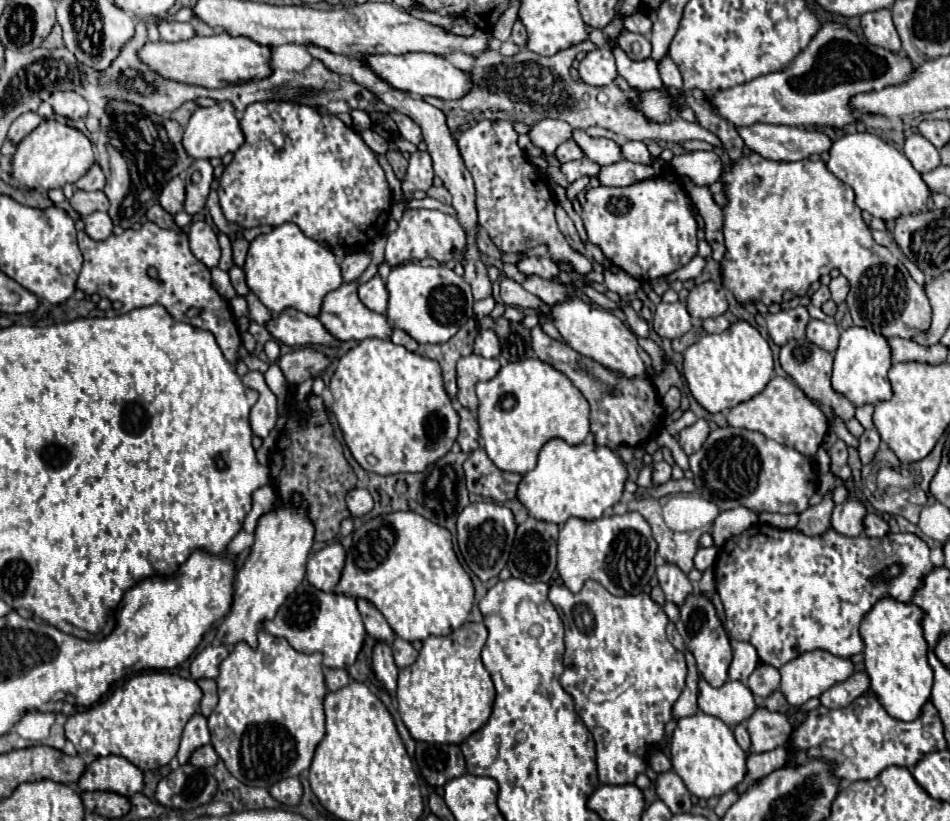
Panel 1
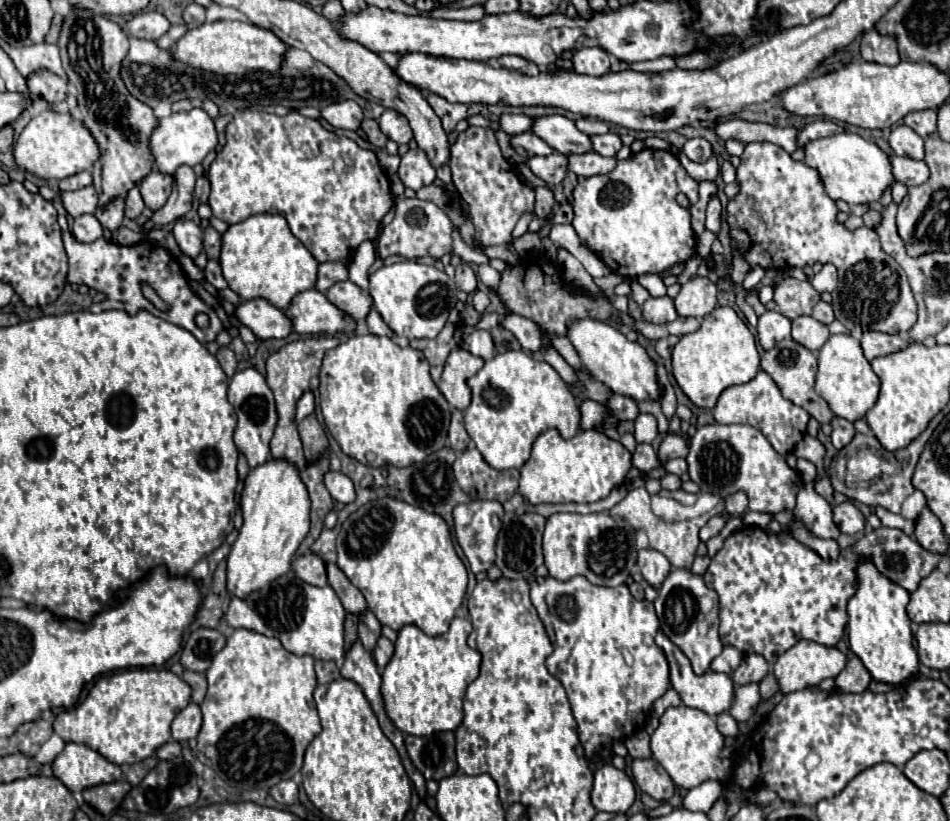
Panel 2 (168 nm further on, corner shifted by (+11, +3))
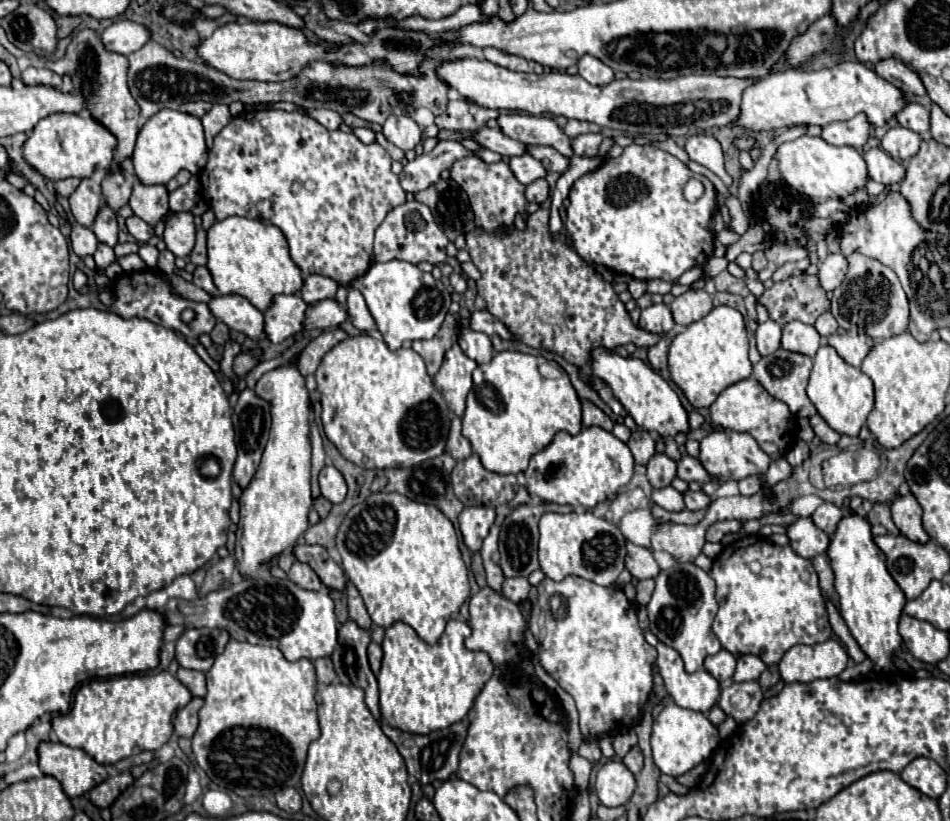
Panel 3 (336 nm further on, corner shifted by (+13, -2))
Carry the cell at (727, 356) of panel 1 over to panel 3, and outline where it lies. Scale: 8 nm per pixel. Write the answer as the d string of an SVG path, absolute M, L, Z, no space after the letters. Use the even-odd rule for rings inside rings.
M717 306L705 318L689 324L685 332L673 338L669 348L671 380L683 390L693 408L709 408L723 388L751 376L753 364L747 352L749 338L743 316L735 308Z

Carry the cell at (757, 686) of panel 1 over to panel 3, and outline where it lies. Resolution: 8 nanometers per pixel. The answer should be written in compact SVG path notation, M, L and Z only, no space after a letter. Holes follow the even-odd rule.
M745 654L737 658L737 670L733 674L733 682L749 682L749 680L759 680L767 666L763 664L761 658L753 654Z

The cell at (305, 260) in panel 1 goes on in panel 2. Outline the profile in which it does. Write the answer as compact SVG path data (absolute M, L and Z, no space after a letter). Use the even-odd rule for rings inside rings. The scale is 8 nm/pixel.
M253 215L229 225L221 235L219 265L227 287L241 299L263 297L277 309L287 309L297 293L313 289L319 267L305 245L293 237L285 217L281 215Z

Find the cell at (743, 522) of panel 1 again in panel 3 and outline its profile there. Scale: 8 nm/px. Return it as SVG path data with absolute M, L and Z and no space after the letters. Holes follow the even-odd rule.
M743 478L743 482L739 482L739 494L741 496L753 496L759 490L761 490L759 478Z

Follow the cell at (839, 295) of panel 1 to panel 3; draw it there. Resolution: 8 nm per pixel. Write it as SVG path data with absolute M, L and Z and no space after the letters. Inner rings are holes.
M829 254L823 262L819 262L819 284L823 290L831 292L843 282L843 274L847 270L847 260L843 254Z

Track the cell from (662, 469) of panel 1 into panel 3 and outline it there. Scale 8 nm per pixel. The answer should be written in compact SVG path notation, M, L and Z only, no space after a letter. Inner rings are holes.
M637 430L631 434L629 442L627 442L633 458L637 464L647 464L649 458L655 454L655 440L651 438L651 434L647 430Z

